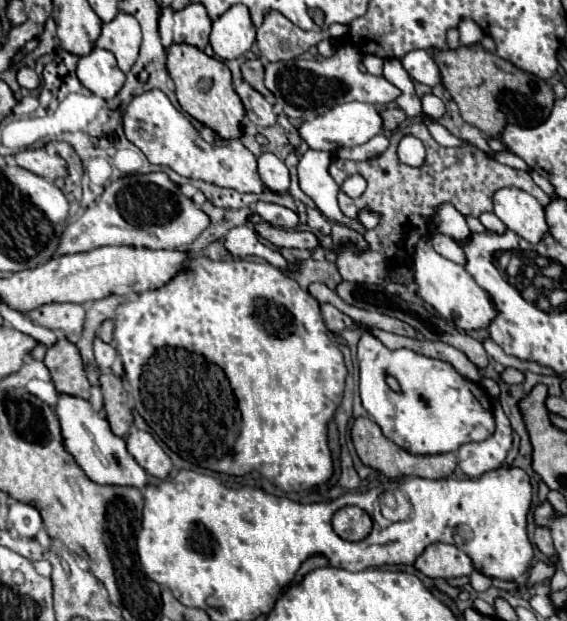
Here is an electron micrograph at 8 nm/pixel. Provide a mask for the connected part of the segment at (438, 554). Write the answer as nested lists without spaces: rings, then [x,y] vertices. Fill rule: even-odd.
[[[434,543],[428,545],[422,557],[416,561],[416,569],[420,569],[426,577],[462,577],[470,575],[474,571],[474,565],[470,557],[460,551],[456,545],[446,545],[446,543]]]

